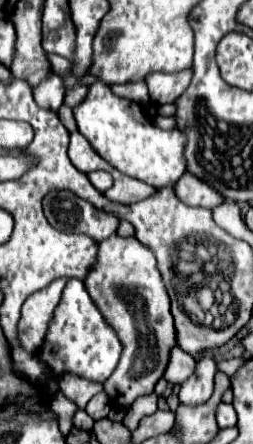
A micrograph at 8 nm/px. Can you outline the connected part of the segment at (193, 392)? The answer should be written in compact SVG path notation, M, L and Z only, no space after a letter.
M210 353L200 355L196 361L196 371L182 383L180 389L180 403L186 405L200 405L212 395L214 387L214 373L216 373L216 361Z

